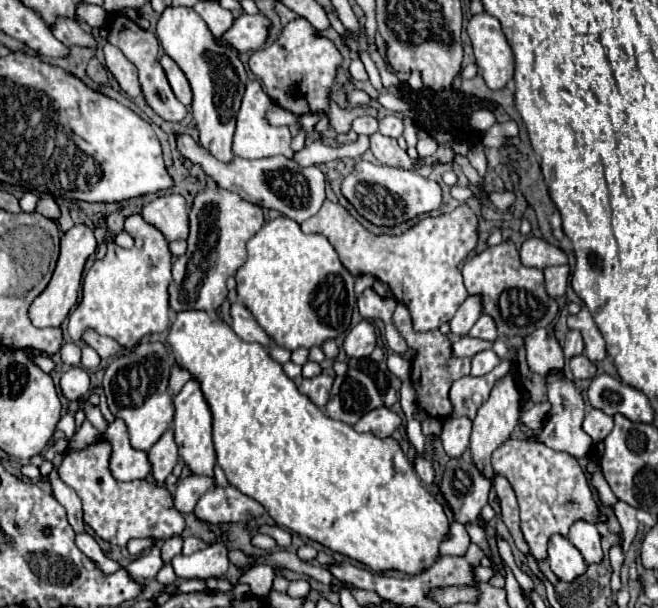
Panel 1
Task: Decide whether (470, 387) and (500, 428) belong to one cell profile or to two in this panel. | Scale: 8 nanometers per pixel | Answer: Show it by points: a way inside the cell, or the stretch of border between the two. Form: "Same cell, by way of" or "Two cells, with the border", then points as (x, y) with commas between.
Two cells, with the border (472, 421), (475, 420), (479, 408), (489, 399), (495, 384), (511, 373)

